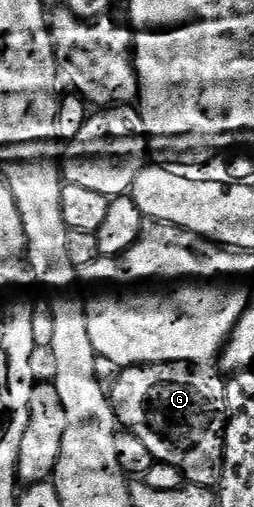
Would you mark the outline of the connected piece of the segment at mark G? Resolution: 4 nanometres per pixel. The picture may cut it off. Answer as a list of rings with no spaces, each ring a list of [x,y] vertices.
[[[174,360],[125,368],[110,384],[117,421],[150,450],[153,461],[174,466],[193,484],[212,486],[224,468],[224,431],[228,429],[228,385],[219,367]]]

